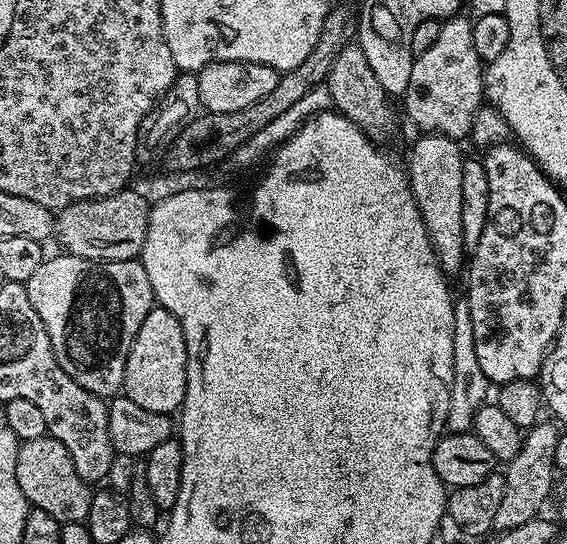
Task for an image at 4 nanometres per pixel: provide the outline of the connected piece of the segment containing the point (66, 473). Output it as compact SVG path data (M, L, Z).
M47 436L19 442L16 451L16 478L22 495L26 495L29 506L46 511L54 520L61 523L87 522L90 499L93 490L89 482L78 475L70 451L58 439Z

